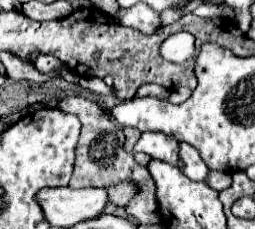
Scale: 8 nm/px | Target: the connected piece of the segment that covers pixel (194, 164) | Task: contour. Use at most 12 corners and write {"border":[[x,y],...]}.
{"border":[[180,143],[178,167],[192,181],[206,181],[210,169],[200,153]]}

